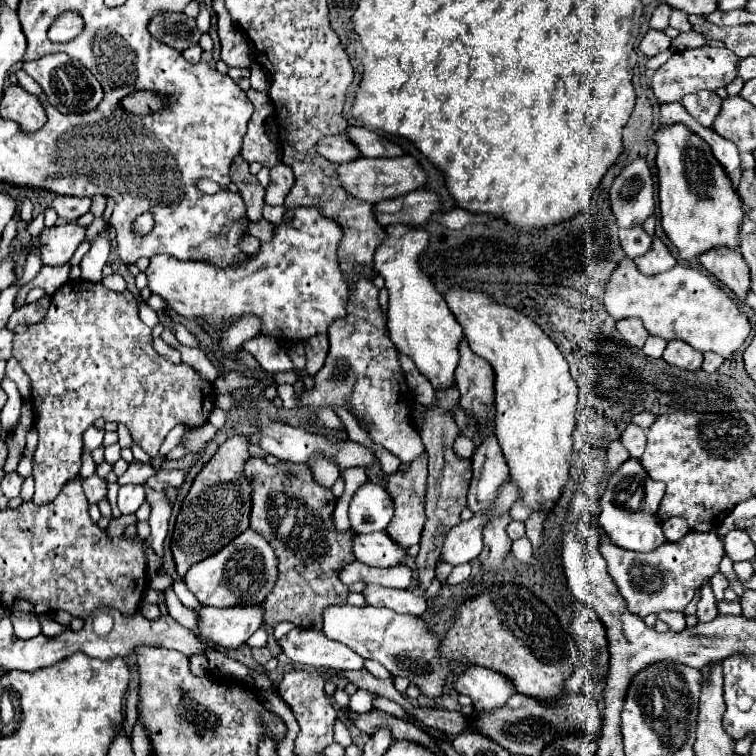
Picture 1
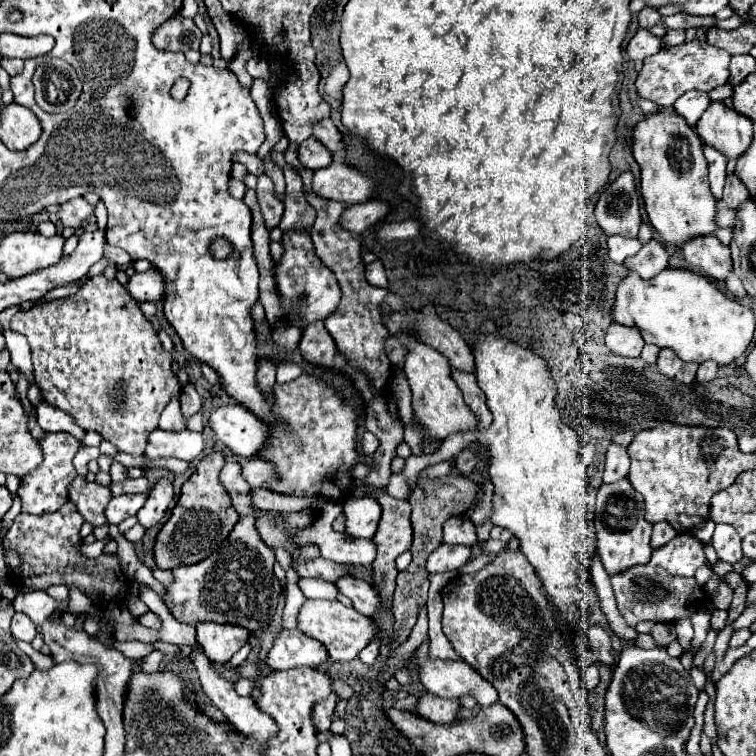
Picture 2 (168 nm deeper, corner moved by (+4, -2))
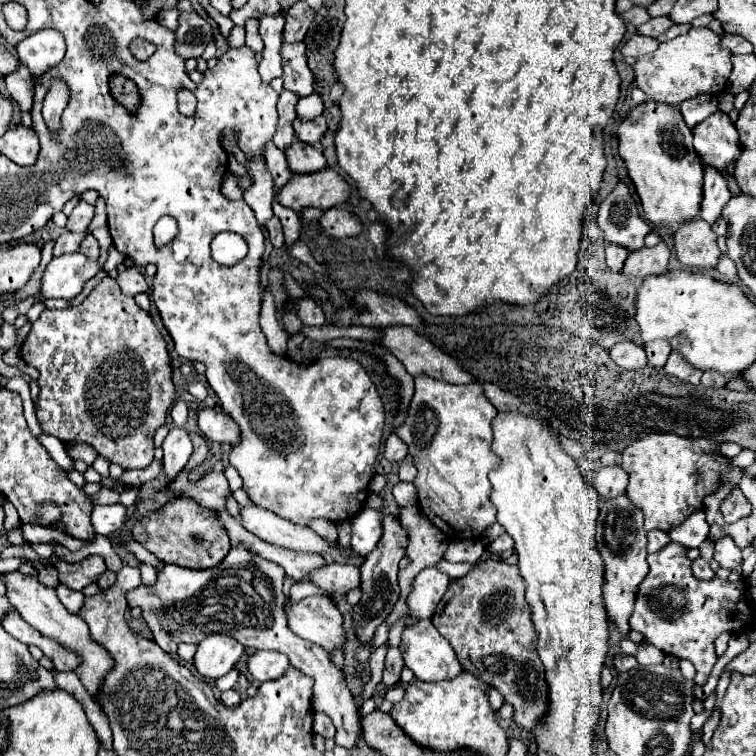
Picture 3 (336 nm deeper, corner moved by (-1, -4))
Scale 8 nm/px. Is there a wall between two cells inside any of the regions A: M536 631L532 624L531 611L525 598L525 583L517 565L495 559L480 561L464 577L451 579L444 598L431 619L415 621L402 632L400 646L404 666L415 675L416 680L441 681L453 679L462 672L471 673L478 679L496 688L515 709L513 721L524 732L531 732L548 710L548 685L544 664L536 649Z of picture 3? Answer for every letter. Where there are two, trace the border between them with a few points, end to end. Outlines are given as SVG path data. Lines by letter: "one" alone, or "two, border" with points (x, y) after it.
A: two, border (431, 619), (435, 629), (449, 643), (463, 671)

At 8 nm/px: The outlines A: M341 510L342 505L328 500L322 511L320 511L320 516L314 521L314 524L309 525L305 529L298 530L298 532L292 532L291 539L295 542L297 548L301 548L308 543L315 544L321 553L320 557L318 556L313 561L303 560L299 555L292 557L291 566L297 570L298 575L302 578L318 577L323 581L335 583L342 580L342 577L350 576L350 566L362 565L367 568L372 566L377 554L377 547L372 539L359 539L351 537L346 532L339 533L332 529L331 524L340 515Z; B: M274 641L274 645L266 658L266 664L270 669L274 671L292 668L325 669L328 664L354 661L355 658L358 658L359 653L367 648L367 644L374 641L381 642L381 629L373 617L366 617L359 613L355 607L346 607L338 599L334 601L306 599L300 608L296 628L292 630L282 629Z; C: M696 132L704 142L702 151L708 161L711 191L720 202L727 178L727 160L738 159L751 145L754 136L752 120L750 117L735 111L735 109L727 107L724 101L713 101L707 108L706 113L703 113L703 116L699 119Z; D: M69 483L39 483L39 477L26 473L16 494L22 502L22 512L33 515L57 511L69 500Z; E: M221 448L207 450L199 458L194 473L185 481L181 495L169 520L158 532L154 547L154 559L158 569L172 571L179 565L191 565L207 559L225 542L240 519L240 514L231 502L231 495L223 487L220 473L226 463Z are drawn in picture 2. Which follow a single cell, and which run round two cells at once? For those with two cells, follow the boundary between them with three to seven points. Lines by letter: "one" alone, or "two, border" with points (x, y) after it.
A: two, border (320, 557), (323, 556), (329, 560), (341, 562), (348, 567)
B: two, border (296, 628), (318, 640), (325, 647), (328, 656), (333, 662)
C: two, border (704, 144), (710, 144), (727, 159)
D: one
E: one

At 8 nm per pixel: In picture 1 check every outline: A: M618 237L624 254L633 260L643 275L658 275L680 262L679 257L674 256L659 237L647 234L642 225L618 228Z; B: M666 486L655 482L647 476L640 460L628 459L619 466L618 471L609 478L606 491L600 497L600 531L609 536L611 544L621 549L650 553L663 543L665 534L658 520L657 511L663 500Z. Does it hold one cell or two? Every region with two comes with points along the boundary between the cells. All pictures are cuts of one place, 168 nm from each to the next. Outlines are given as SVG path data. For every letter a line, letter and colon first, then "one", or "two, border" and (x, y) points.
A: two, border (654, 236), (648, 249), (632, 259)
B: one

